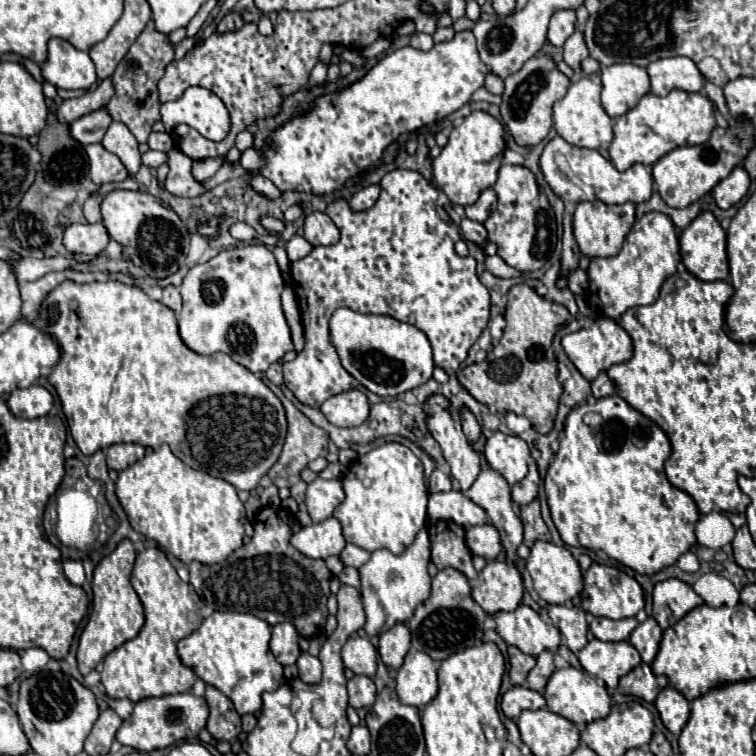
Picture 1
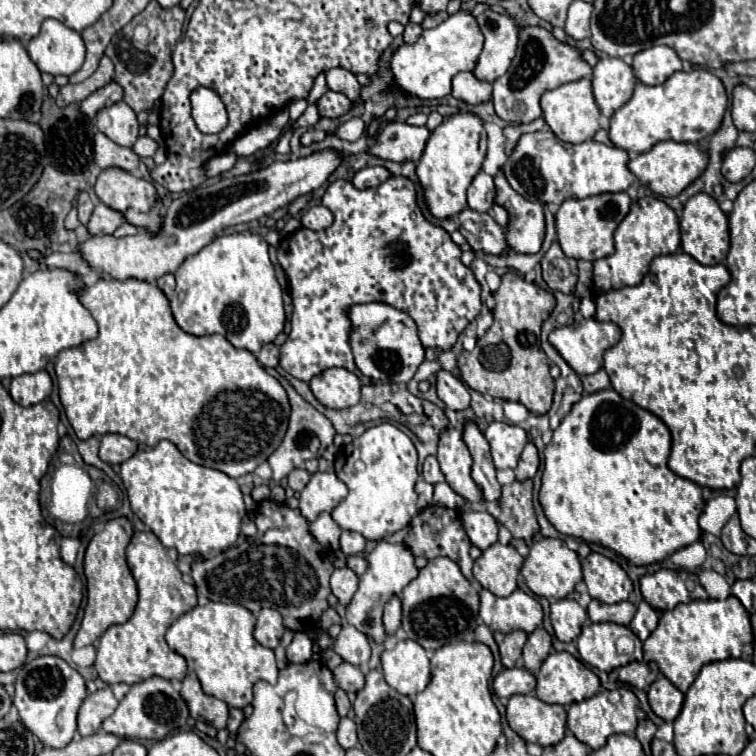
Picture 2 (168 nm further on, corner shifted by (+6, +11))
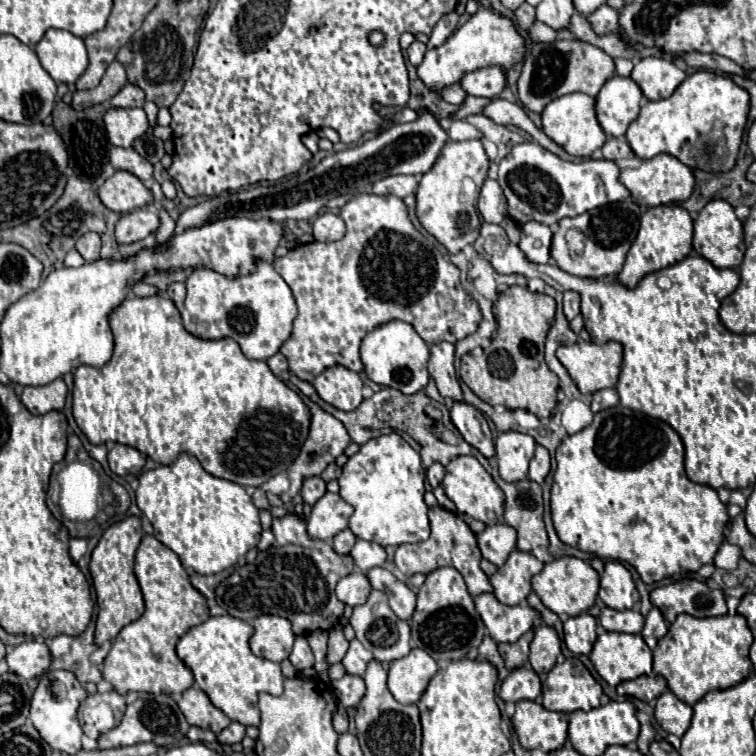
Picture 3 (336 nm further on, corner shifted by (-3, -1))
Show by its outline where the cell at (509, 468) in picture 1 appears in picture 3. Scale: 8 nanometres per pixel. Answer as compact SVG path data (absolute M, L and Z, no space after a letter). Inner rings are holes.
M502 432L494 444L502 480L516 482L528 478L528 464L536 448L534 438L522 432Z

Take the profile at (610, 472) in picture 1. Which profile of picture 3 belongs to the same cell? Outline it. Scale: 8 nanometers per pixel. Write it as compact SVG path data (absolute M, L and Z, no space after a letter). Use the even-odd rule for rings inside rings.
M614 406L608 410L600 410L598 414L594 414L594 420L590 426L586 426L582 432L576 432L572 436L568 436L556 450L556 472L554 472L554 484L552 484L552 498L550 498L550 512L552 512L552 522L554 528L558 532L558 538L568 544L574 546L582 552L590 552L596 554L598 558L608 558L608 560L618 560L618 562L628 562L630 566L636 568L636 572L640 574L640 578L646 584L652 582L660 582L664 578L670 578L678 572L696 572L700 570L700 566L704 564L712 564L714 554L718 552L722 540L724 540L724 526L728 522L728 510L726 504L720 502L718 494L714 488L710 486L702 486L702 484L694 484L688 480L686 472L684 472L684 446L680 436L674 432L674 428L662 420L644 416L640 412L634 412L630 408L624 406Z

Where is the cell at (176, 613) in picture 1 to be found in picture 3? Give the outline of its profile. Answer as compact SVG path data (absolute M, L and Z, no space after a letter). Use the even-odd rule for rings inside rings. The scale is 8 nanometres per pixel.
M154 536L142 538L136 552L134 572L144 594L146 610L136 622L120 630L112 642L112 650L102 664L102 676L120 694L130 690L152 694L182 694L194 684L194 676L180 662L174 648L192 626L198 626L210 618L206 598L190 584L190 578L178 556Z

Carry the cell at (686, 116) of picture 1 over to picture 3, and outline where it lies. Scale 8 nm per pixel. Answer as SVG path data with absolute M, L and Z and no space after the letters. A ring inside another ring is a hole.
M694 72L688 76L676 92L666 100L648 100L642 104L638 118L628 126L626 140L634 154L642 160L654 158L662 152L676 156L690 168L696 168L694 148L702 134L710 134L714 128L722 130L726 144L742 142L742 132L748 122L748 92L736 86L730 78L716 72Z

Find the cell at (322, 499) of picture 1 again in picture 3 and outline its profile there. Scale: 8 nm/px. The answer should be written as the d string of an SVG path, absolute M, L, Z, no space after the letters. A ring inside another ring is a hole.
M326 492L312 508L312 514L308 518L308 534L312 538L330 542L340 530L348 526L348 518L352 514L352 506L340 496Z

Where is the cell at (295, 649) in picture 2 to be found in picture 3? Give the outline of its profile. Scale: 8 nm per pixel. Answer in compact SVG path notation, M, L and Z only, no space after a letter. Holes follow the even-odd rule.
M304 636L296 638L292 654L290 654L290 662L298 672L314 666L314 654L312 654L312 648L310 648L310 644L308 644L308 640Z

